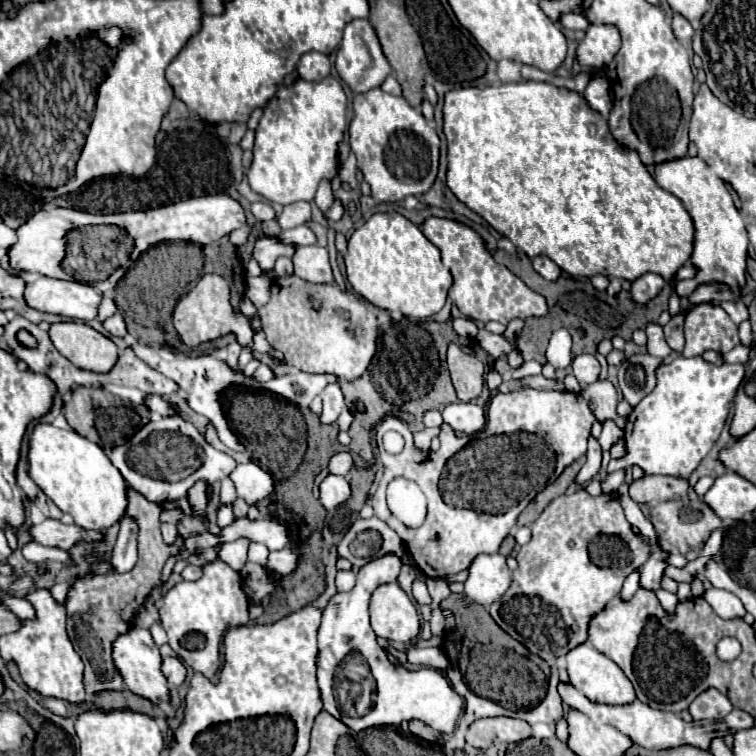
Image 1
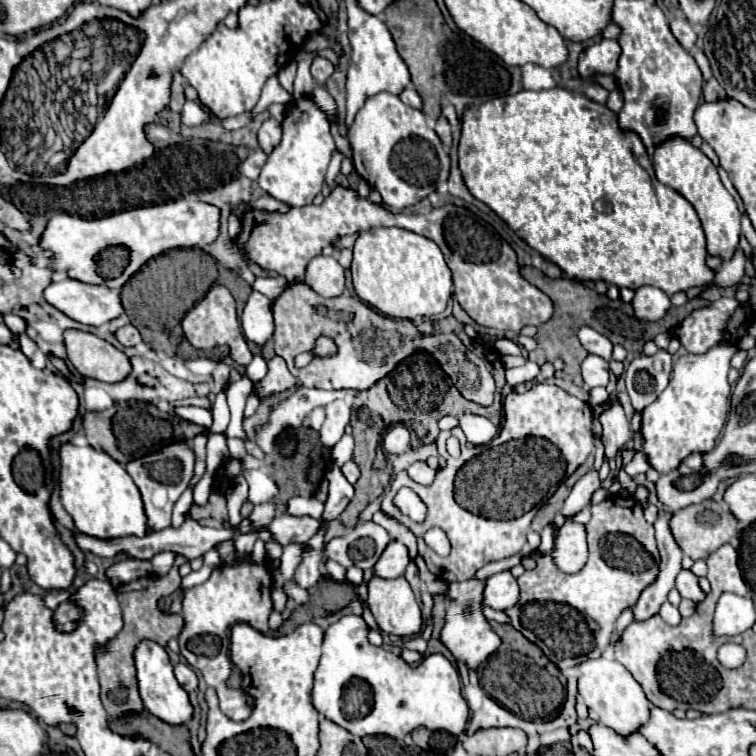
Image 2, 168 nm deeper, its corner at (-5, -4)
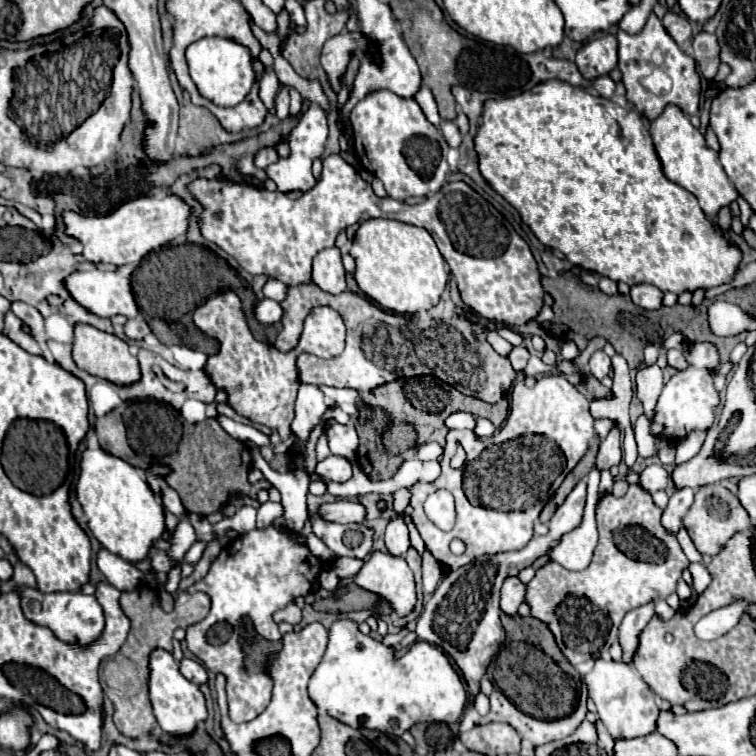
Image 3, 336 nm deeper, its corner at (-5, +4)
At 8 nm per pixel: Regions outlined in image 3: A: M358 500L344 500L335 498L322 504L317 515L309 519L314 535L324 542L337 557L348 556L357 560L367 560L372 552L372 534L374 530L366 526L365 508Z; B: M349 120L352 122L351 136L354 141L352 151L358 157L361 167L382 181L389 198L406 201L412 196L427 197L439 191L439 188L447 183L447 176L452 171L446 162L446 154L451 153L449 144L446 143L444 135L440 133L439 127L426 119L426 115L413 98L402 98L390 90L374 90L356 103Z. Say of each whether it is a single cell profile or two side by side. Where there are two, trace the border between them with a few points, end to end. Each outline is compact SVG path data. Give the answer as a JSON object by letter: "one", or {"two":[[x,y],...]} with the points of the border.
{"A":{"two":[[317,514],[319,517],[330,522],[349,523],[364,521]]},"B":"one"}

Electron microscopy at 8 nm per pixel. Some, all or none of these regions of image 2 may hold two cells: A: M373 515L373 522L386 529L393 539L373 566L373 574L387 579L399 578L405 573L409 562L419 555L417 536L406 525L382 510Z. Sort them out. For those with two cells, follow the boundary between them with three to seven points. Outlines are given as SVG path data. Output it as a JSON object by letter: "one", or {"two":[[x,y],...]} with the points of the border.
{"A":{"two":[[393,540],[398,539],[403,543],[408,550],[411,560]]}}

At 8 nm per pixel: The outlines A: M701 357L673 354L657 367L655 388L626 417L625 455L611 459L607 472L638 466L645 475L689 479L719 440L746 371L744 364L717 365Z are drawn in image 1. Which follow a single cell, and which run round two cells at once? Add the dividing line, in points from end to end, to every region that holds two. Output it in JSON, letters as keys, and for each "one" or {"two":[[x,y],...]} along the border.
{"A":"one"}

